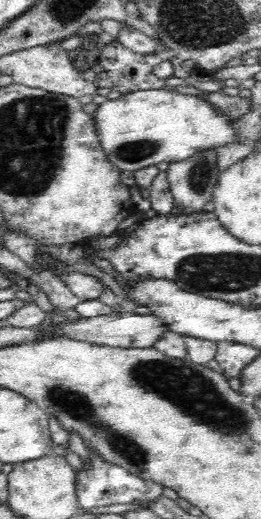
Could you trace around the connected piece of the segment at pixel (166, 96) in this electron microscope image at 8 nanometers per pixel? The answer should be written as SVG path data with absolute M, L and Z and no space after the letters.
M159 88L136 90L97 104L92 129L105 158L119 170L139 170L159 162L186 159L198 150L217 147L234 137L233 120L221 118L195 95Z

